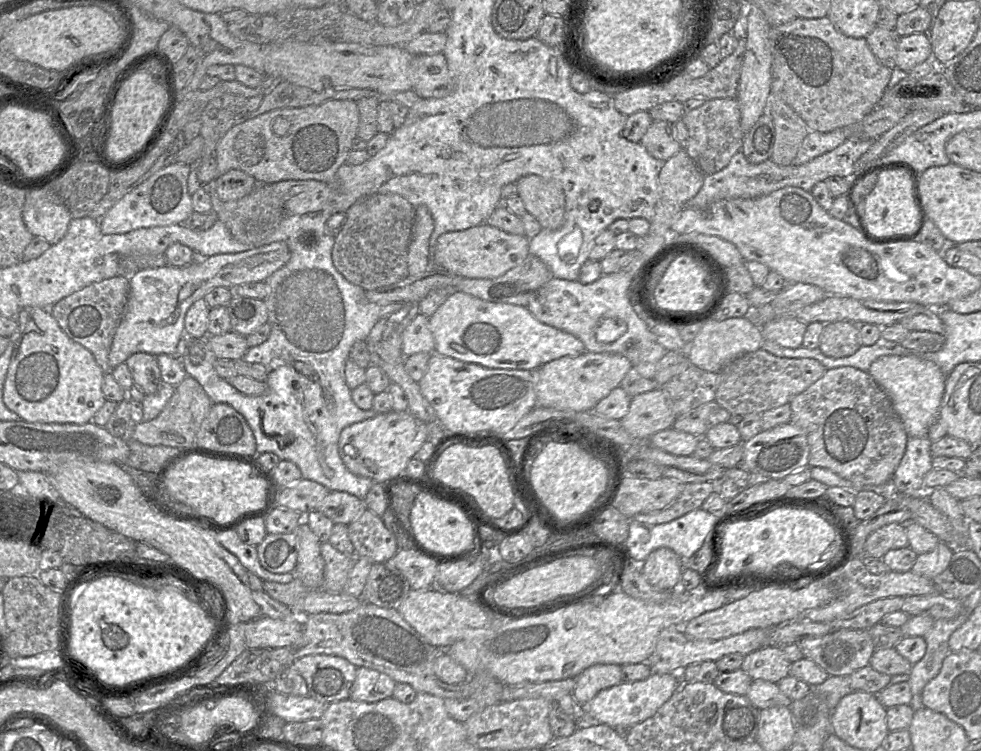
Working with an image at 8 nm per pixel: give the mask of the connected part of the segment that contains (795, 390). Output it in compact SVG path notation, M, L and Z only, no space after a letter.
M759 348L728 363L718 372L715 401L731 415L762 414L784 404L820 379L826 368L813 358L786 358L775 356Z

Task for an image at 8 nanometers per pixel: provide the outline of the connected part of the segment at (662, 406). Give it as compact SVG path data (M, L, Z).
M661 387L632 397L629 411L620 421L636 439L649 439L655 433L672 427L676 415Z

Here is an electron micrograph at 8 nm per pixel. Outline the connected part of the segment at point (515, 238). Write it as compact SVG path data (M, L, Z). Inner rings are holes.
M482 223L440 235L433 249L431 269L443 269L465 278L497 278L520 265L529 254L529 239L525 235L509 234Z

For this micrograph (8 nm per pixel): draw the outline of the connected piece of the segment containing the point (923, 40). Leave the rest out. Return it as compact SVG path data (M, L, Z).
M916 33L899 38L896 67L909 73L916 65L932 60L932 46L928 33Z

